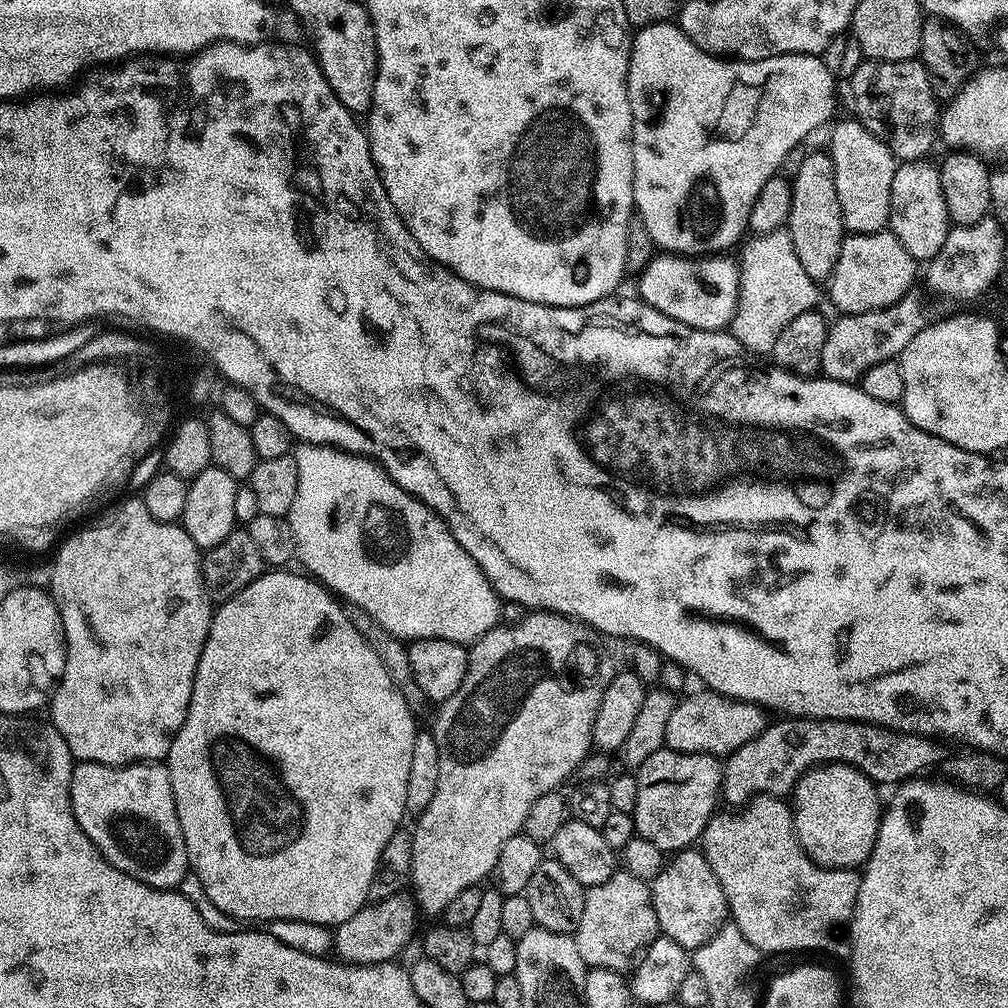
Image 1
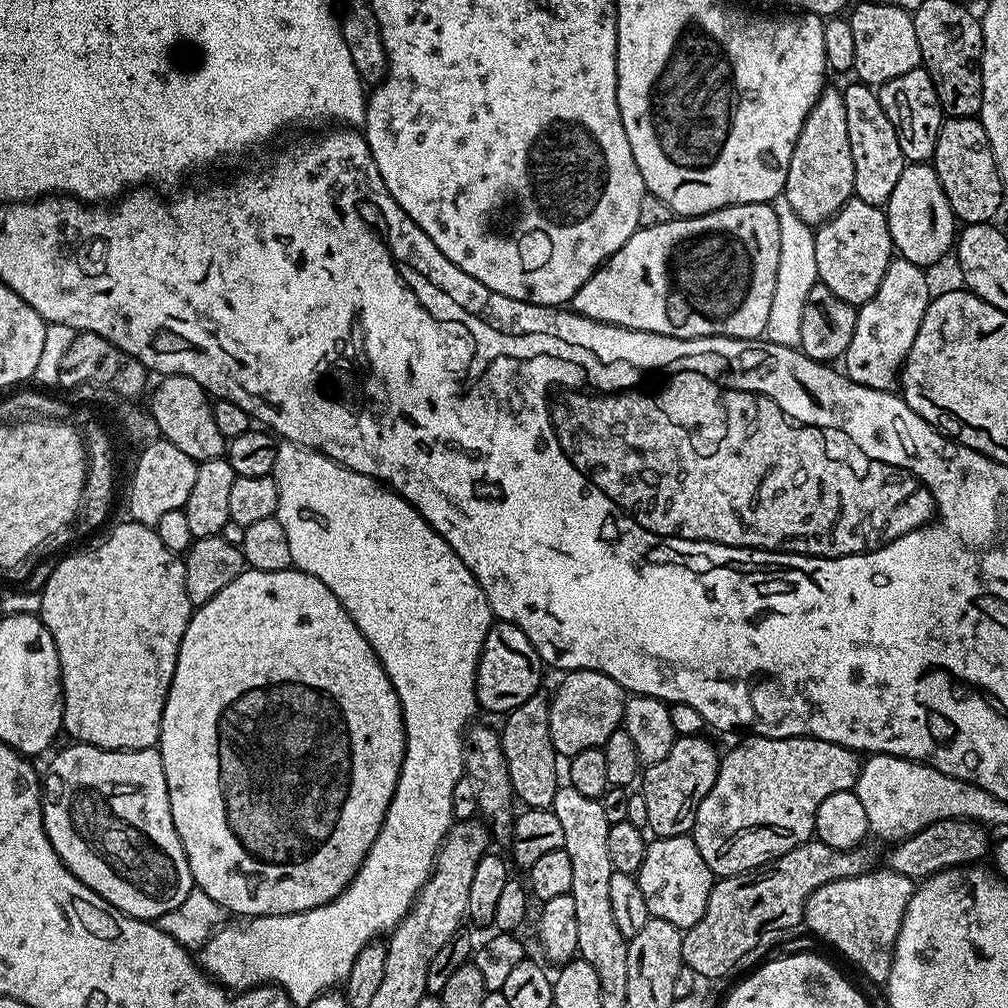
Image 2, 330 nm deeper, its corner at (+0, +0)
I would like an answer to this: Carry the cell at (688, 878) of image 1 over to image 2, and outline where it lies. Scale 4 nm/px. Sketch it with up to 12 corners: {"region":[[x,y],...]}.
{"region":[[691,835],[653,839],[638,879],[649,917],[687,930],[714,877]]}

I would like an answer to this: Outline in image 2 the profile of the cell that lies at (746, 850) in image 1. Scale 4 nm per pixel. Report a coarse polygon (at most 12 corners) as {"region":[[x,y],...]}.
{"region":[[891,870],[826,882],[803,927],[887,981],[914,881]]}

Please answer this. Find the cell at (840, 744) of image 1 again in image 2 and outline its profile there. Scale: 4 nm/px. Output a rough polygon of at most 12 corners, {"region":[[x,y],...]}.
{"region":[[755,734],[723,753],[690,833],[716,878],[813,839],[861,757]]}

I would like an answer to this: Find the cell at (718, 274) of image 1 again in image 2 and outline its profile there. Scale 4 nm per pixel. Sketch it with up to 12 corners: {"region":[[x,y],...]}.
{"region":[[778,214],[636,232],[571,311],[674,338],[764,336]]}

